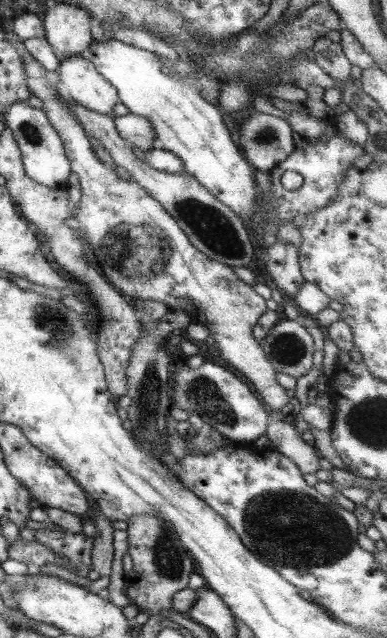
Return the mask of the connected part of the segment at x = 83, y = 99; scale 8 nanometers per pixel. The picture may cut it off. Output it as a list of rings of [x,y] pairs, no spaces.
[[[82,54],[65,57],[60,61],[58,73],[59,83],[69,93],[70,98],[87,110],[106,115],[113,113],[113,108],[120,103],[117,89]]]

